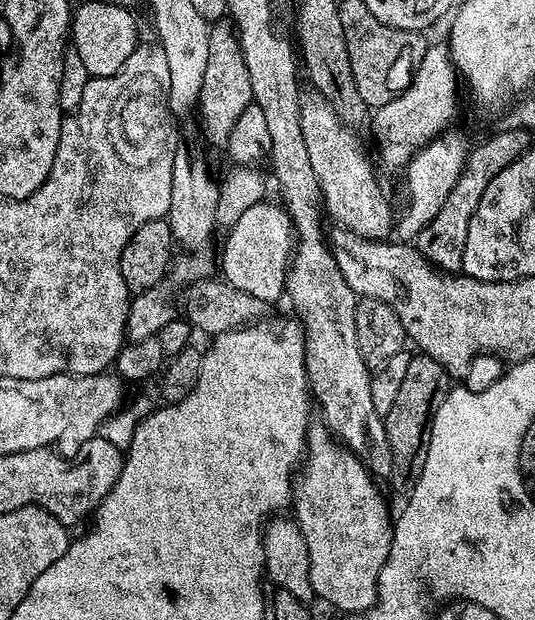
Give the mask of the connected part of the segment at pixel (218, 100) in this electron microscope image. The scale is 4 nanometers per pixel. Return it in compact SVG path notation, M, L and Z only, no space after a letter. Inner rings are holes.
M219 20L209 29L209 57L205 63L204 82L197 103L199 122L203 125L206 145L226 147L227 134L233 130L237 116L252 105L253 84L249 84L249 68L245 68L245 56L241 56L241 46L235 37L234 26Z

